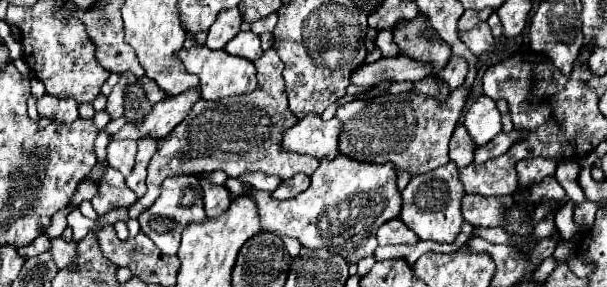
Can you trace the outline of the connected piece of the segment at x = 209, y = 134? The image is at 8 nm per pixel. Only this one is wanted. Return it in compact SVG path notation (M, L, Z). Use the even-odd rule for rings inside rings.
M270 49L264 51L264 55L254 61L254 65L258 71L258 89L254 93L224 97L218 101L200 99L192 107L192 113L168 137L162 137L158 141L158 151L148 165L148 193L128 209L129 218L138 219L160 197L160 185L170 175L198 175L222 169L228 173L228 177L240 177L242 173L260 171L266 175L276 175L284 181L300 171L304 171L306 175L312 175L316 171L318 161L314 157L280 153L284 131L298 121L288 109L282 59L274 49Z

